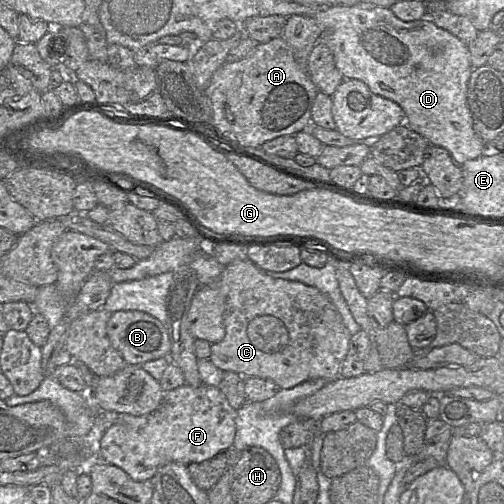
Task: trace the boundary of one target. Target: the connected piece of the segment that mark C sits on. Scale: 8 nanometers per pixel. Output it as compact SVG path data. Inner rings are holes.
M234 259L223 267L218 280L226 298L225 336L220 342L211 344L209 360L223 371L271 379L280 389L289 389L311 379L330 381L340 377L340 367L349 351L352 335L328 296L315 287L273 278L261 271L265 270L260 270L249 259Z

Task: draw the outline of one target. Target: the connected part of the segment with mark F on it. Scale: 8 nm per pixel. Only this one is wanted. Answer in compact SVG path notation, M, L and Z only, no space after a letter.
M184 384L165 392L153 412L133 416L119 414L106 429L98 448L98 458L125 471L134 481L143 482L165 465L204 462L233 446L237 410L232 408L218 387Z

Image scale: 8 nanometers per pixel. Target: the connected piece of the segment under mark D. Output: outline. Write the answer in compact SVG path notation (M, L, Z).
M333 5L320 9L318 12L316 12L313 18L320 28L320 41L324 42L331 50L335 67L339 70L344 79L360 80L364 82L374 94L397 103L405 113L404 124L411 130L424 137L428 141L429 145L434 145L446 149L450 153L454 162L459 166L462 166L468 160L477 159L487 152L487 145L475 133L473 129L473 119L467 103L468 82L472 74L473 67L471 65L469 48L459 38L450 32L437 27L432 20L428 19L427 15L425 15L420 20L404 22L397 18L390 10L390 8L380 6L372 9L363 9L356 5Z

